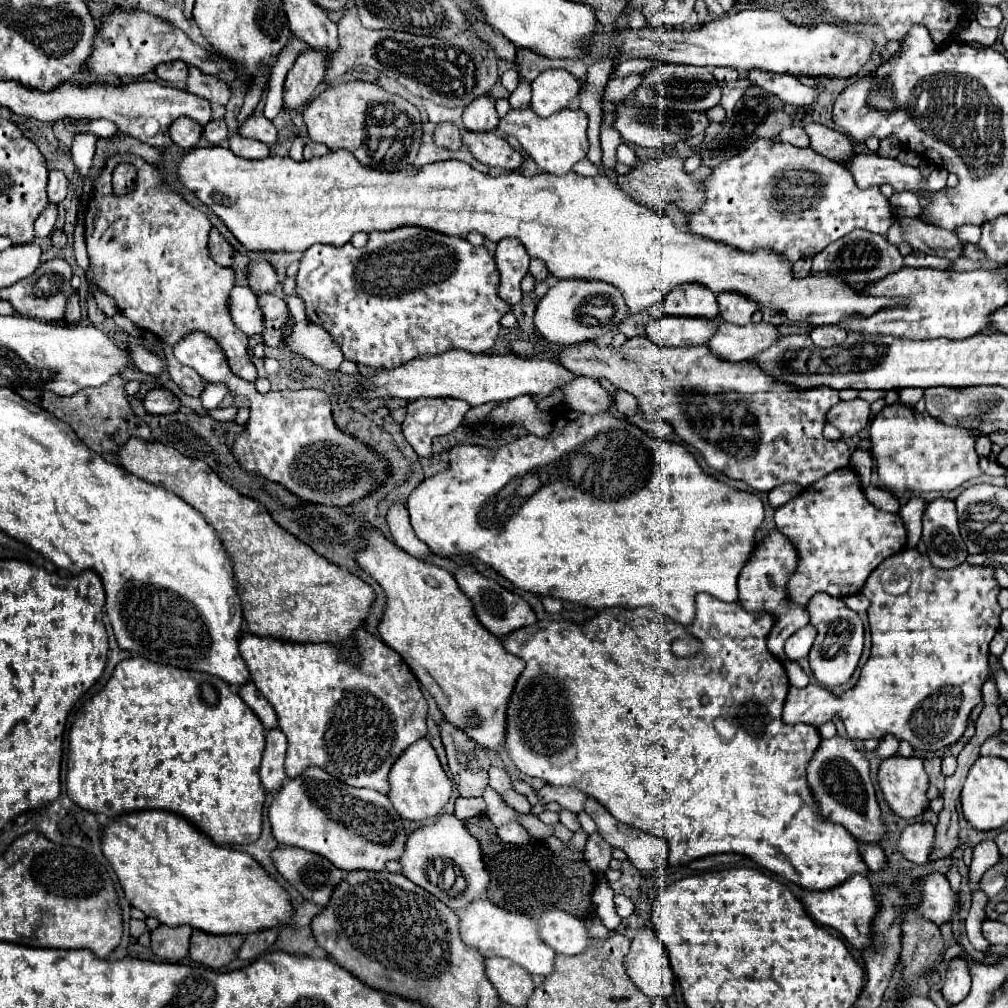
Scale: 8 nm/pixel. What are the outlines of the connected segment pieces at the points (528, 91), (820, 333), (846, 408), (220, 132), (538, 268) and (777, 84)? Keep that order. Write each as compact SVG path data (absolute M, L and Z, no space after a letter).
M522 79L518 89L514 93L510 93L510 105L512 107L526 107L532 99L532 83L528 79Z
M822 325L822 327L814 327L812 333L810 333L812 341L814 341L818 347L822 347L822 349L836 347L836 345L844 343L846 335L848 335L848 333L846 333L842 327L838 327L838 325Z
M862 399L840 401L826 415L828 425L836 427L844 437L852 437L860 433L870 421L870 403Z
M210 121L210 123L202 129L202 137L204 137L210 145L218 145L220 141L226 139L226 123L224 123L224 121Z
M540 259L530 261L530 273L536 277L536 281L544 281L548 277L548 267Z
M750 69L744 75L754 85L778 95L782 101L792 105L808 105L816 97L816 91L812 87L802 85L794 75L778 75L778 73L760 71L760 69Z

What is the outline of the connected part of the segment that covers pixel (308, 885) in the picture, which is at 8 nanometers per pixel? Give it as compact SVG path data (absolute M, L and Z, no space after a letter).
M278 847L270 853L276 871L310 903L326 905L332 887L344 877L344 871L328 859L298 847Z

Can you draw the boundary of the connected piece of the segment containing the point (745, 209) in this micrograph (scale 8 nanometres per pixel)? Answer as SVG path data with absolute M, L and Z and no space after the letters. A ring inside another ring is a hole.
M758 139L752 143L744 153L738 153L726 161L722 161L718 167L712 169L712 175L704 179L706 187L706 203L704 207L690 213L690 231L698 233L706 239L714 239L718 243L734 245L740 251L756 251L756 249L768 249L780 255L786 263L796 263L798 259L806 255L816 255L830 243L838 241L840 237L848 235L854 229L866 229L878 235L886 235L888 227L894 221L894 213L888 207L888 199L882 195L880 187L868 187L860 191L844 171L840 163L834 163L830 159L824 159L822 155L816 155L810 147L798 149L788 143L780 141L768 141ZM774 195L810 195L808 199L802 199L796 203L796 209L782 209L788 201L782 201L782 205L776 205Z

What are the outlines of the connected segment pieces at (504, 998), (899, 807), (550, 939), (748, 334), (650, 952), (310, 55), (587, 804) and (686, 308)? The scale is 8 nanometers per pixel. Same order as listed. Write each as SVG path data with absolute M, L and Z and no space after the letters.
M486 959L486 977L496 987L500 1001L506 1005L524 1007L534 991L530 975L508 959Z
M900 755L884 759L878 767L878 785L890 809L904 819L912 819L928 807L928 799L924 795L928 789L928 775L922 759Z
M558 909L540 913L538 935L548 947L562 955L576 955L588 945L588 933L582 919Z
M760 321L748 325L722 323L720 331L710 339L708 347L722 359L744 361L750 359L782 339L778 325Z
M648 925L640 927L636 931L636 935L632 937L630 951L624 957L624 969L626 969L628 977L636 983L636 987L648 997L662 997L664 999L664 997L672 995L672 991L674 991L674 975L672 975L672 969L670 969L668 953L662 947L654 929L648 927Z
M308 49L298 55L294 67L286 75L284 83L284 107L296 109L306 105L318 85L326 81L326 71L330 65L330 55L322 49Z
M590 797L584 801L584 813L594 819L602 839L608 841L612 847L622 849L636 869L654 871L666 867L670 849L664 839L620 823L598 801Z
M682 283L666 295L664 311L668 315L712 319L718 315L718 303L716 295L708 291L708 287L700 283Z

